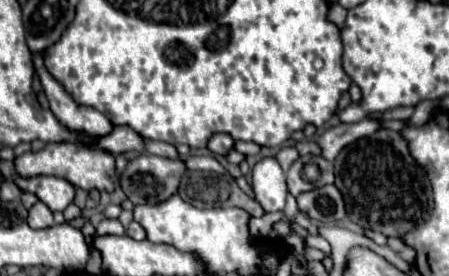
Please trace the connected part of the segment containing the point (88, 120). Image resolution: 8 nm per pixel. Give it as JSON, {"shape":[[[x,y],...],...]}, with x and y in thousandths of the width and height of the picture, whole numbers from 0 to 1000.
{"shape":[[[73,192],[71,214],[78,254],[89,268],[94,330],[111,370],[111,399],[134,449],[143,449],[156,471],[178,471],[187,486],[200,486],[205,500],[227,500],[249,478],[254,457],[227,406],[218,406],[214,391],[192,391],[169,377],[160,348],[102,261],[96,207],[87,192]]]}

